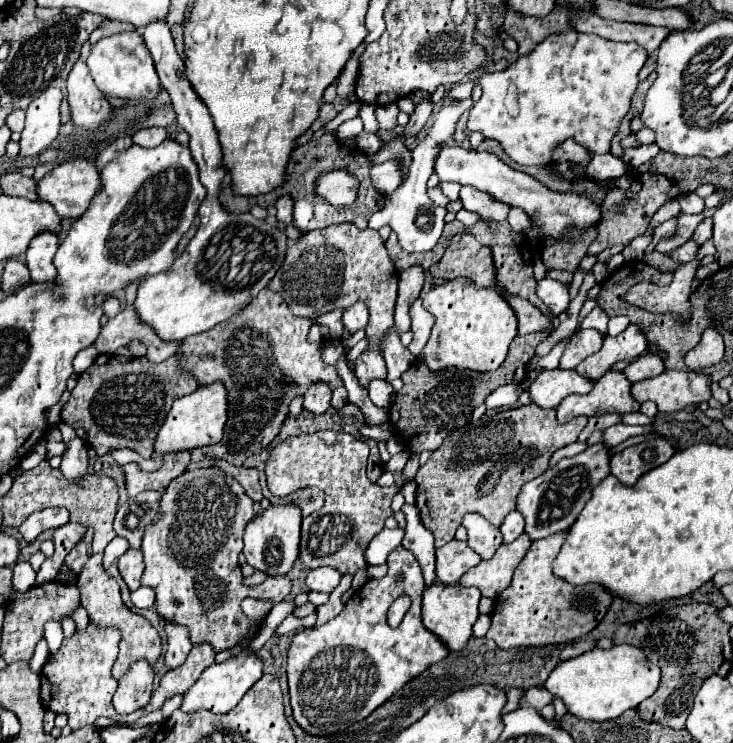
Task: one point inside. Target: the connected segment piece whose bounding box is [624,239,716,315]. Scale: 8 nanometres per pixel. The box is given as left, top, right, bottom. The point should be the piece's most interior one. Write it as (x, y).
(673, 297)

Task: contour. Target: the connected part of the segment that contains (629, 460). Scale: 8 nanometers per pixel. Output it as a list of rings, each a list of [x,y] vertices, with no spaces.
[[[650,439],[612,455],[612,475],[624,485],[634,485],[638,477],[666,463],[674,455],[674,447],[666,439]]]

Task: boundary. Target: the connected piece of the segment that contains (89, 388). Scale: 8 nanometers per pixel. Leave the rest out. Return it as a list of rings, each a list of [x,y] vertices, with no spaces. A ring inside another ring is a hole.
[[[98,355],[88,371],[78,375],[76,387],[70,393],[68,403],[62,407],[62,421],[68,423],[80,439],[84,439],[90,447],[96,449],[98,455],[106,455],[108,449],[134,449],[142,457],[154,457],[154,439],[174,403],[174,399],[192,393],[198,389],[198,381],[190,371],[182,367],[184,355],[172,355],[162,363],[152,363],[146,357],[134,357],[128,361],[120,361],[114,355]]]

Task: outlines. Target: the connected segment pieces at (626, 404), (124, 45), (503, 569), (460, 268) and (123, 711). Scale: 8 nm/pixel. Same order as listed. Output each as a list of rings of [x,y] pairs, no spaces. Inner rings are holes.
[[[608,371],[602,375],[594,389],[586,395],[568,395],[558,405],[558,421],[572,419],[576,415],[598,415],[598,413],[624,413],[638,411],[640,403],[632,399],[632,383],[624,379],[622,371]]]
[[[138,31],[118,33],[112,37],[100,39],[92,47],[86,65],[90,69],[90,75],[96,83],[96,87],[110,97],[150,101],[150,99],[156,99],[156,95],[160,93],[160,81],[154,71],[152,55],[148,55],[148,47]]]
[[[524,533],[516,541],[512,541],[508,545],[504,543],[494,553],[492,559],[482,561],[472,571],[466,571],[464,577],[460,579],[460,585],[466,585],[466,587],[474,585],[482,591],[484,597],[500,595],[510,585],[514,569],[524,559],[530,545],[532,545],[532,539],[528,539],[528,535],[524,535]]]
[[[470,233],[454,235],[442,259],[428,271],[432,277],[440,279],[470,277],[478,287],[492,287],[494,283],[492,251],[480,245]]]
[[[138,661],[118,681],[120,685],[114,695],[114,707],[120,715],[130,715],[132,711],[148,705],[152,697],[152,677],[154,669],[146,661]]]

